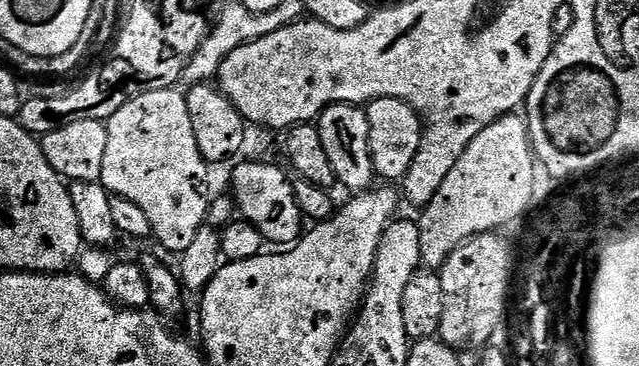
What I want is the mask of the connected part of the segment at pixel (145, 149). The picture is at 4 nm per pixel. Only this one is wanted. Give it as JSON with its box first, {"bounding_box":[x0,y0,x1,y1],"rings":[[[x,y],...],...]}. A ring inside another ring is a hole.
{"bounding_box":[99,88,209,255],"rings":[[[178,88],[165,91],[149,91],[136,97],[128,97],[123,106],[105,124],[105,163],[101,163],[99,181],[112,197],[124,197],[135,203],[145,213],[151,224],[154,240],[160,241],[169,251],[183,255],[197,239],[209,217],[207,197],[208,162],[203,160],[197,139],[193,136],[193,123],[189,120],[186,96]]]}

